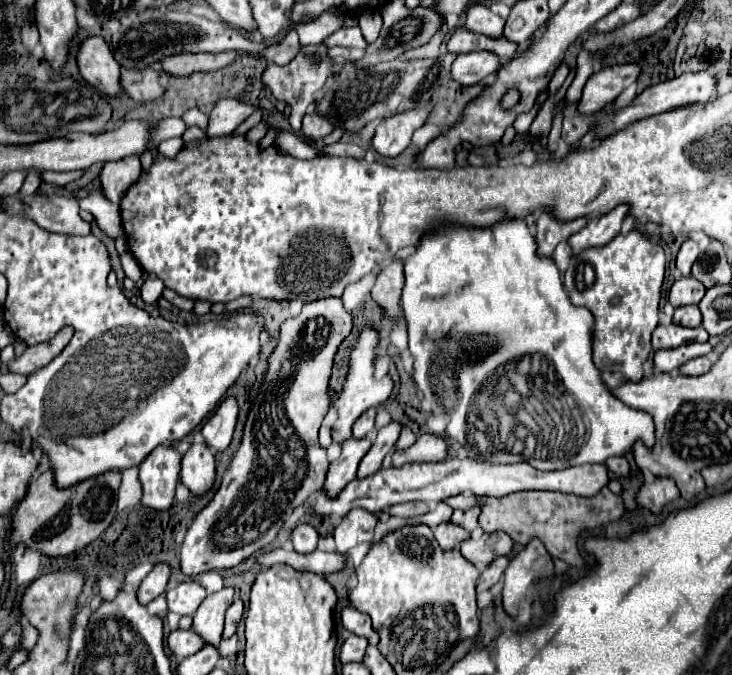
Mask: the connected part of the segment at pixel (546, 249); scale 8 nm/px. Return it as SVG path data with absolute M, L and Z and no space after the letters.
M546 209L540 219L536 221L536 243L538 243L538 255L552 255L554 247L568 239L570 235L578 233L590 217L580 217L574 221L558 221L554 215L550 215L550 211Z

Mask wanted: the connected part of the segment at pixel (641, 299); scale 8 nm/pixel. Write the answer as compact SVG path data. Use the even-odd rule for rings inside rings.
M632 229L628 235L616 235L604 247L590 247L572 255L570 265L564 273L564 287L568 289L574 305L586 307L594 315L592 347L594 347L594 363L598 367L612 365L614 369L622 369L622 375L628 381L642 379L644 359L652 353L650 335L658 325L658 303L660 303L664 271L666 271L664 249L658 243L650 241L650 237L638 229Z

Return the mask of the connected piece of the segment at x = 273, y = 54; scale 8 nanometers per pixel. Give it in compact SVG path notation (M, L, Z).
M290 31L280 45L268 47L268 49L266 49L264 53L260 53L260 55L264 55L266 61L278 63L278 65L286 65L286 63L290 63L290 59L294 59L294 55L296 55L298 49L300 49L298 33L296 33L296 31Z

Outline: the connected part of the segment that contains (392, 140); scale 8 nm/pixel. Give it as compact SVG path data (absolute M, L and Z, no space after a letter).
M428 101L424 107L414 107L410 111L384 119L378 125L376 135L372 139L374 149L378 153L384 153L386 157L400 155L410 145L414 131L426 123L432 107L434 107L434 103Z

